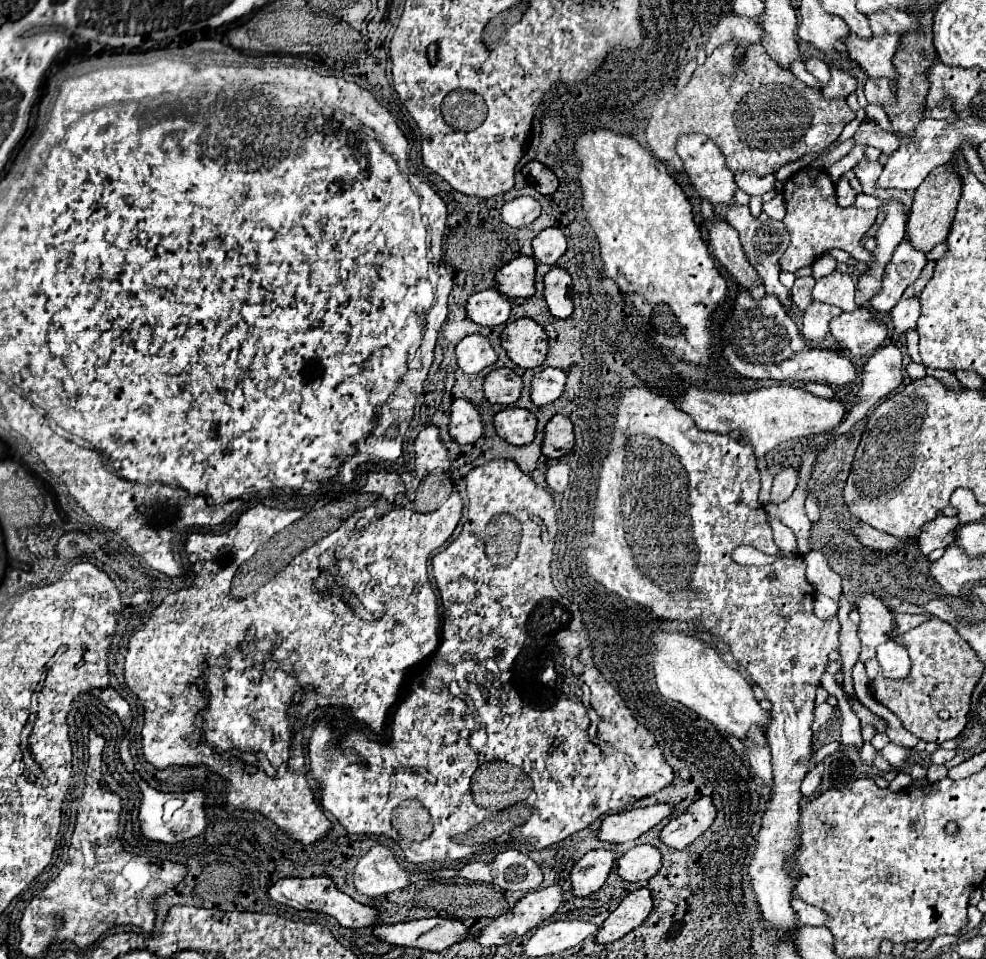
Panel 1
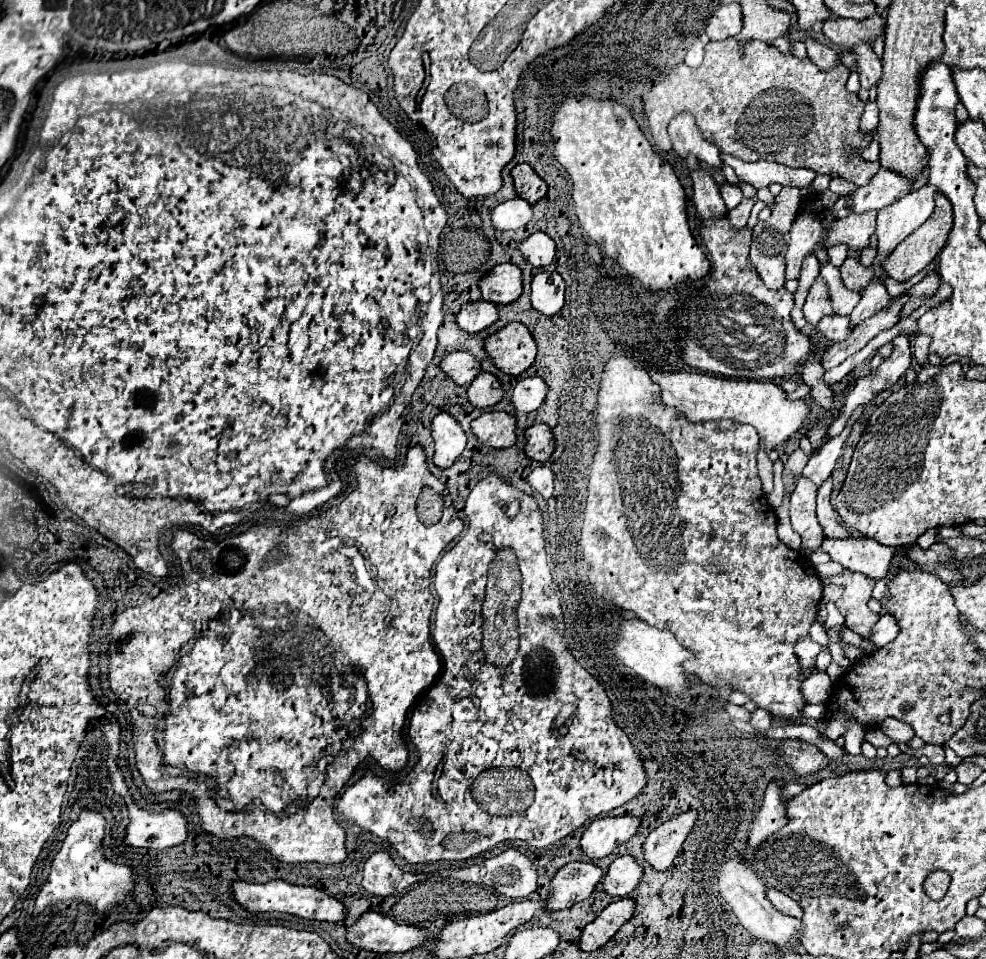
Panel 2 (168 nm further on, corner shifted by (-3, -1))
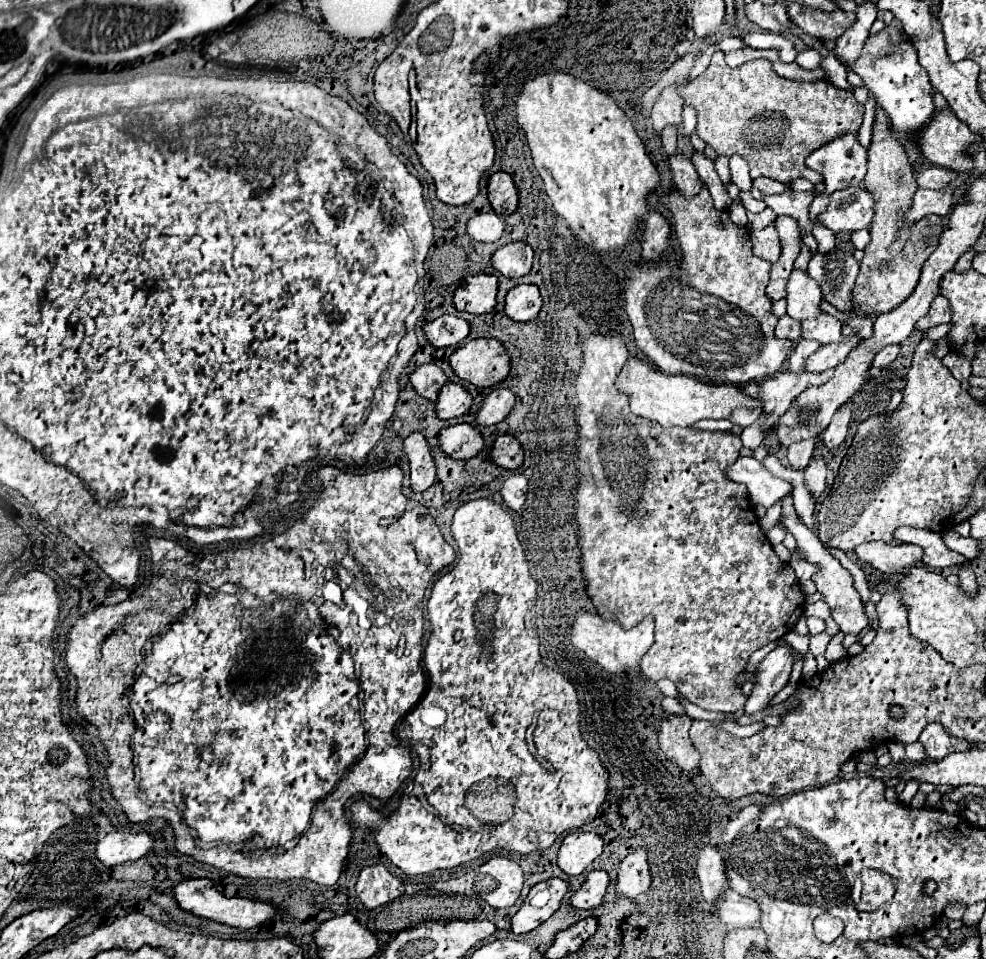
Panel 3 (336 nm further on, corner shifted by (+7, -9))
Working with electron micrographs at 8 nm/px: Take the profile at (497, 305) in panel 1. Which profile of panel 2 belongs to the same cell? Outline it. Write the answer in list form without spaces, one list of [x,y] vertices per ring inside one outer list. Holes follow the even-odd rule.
[[[478,300],[478,302],[464,304],[460,308],[458,316],[456,316],[456,322],[466,332],[476,334],[476,332],[492,326],[498,318],[500,318],[498,304],[492,304],[492,302],[486,302],[486,300]]]

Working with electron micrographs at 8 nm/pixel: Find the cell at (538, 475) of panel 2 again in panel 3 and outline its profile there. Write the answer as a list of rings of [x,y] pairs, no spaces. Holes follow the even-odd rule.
[[[514,474],[514,476],[504,480],[504,486],[502,486],[500,494],[502,494],[502,500],[508,504],[510,510],[520,510],[522,508],[524,500],[526,500],[526,488],[528,488],[528,482],[523,475]]]

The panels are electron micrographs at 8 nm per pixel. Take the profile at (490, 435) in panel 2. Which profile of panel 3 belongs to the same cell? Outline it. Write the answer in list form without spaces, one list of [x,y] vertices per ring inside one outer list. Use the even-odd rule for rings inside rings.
[[[454,424],[438,434],[438,446],[442,448],[442,452],[458,460],[474,458],[482,450],[482,444],[484,440],[480,432],[470,424]]]

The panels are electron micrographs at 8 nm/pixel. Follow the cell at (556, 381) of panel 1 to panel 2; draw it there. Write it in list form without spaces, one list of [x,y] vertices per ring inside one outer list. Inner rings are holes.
[[[540,376],[522,378],[512,390],[512,404],[520,412],[532,412],[544,404],[546,394],[548,394],[548,386]]]

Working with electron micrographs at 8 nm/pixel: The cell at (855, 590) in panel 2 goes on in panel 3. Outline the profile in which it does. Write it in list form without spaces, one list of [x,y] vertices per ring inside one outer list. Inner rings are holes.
[[[784,496],[782,500],[782,516],[780,516],[780,522],[782,526],[796,538],[798,542],[798,550],[802,552],[804,560],[806,562],[814,562],[818,566],[818,572],[812,576],[812,580],[816,582],[818,586],[818,592],[824,594],[824,602],[828,602],[828,606],[832,608],[832,618],[836,620],[836,624],[840,626],[840,630],[844,634],[860,634],[860,630],[864,626],[868,626],[868,616],[864,614],[864,606],[862,606],[862,600],[860,600],[860,594],[856,592],[854,588],[854,578],[852,574],[820,544],[818,536],[804,526],[804,522],[798,518],[794,506],[792,506],[792,496]]]

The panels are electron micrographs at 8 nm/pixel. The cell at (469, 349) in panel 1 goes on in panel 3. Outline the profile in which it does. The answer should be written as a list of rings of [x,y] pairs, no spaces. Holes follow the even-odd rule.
[[[424,364],[418,366],[410,376],[410,384],[412,388],[426,400],[432,400],[438,396],[440,388],[446,384],[446,376],[444,372],[436,366],[436,364]]]

